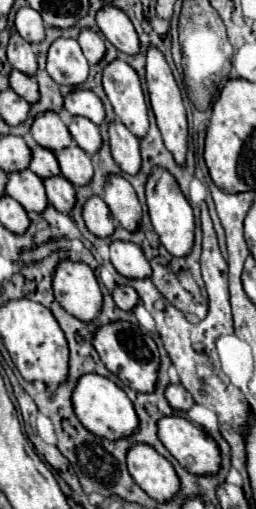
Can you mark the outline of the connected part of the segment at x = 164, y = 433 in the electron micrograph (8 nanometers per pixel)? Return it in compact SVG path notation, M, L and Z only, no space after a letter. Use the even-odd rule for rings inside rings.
M181 416L161 418L159 438L187 472L197 476L215 476L219 472L219 444L193 422Z

